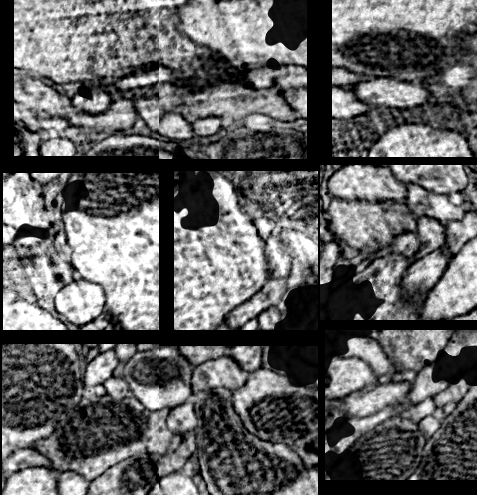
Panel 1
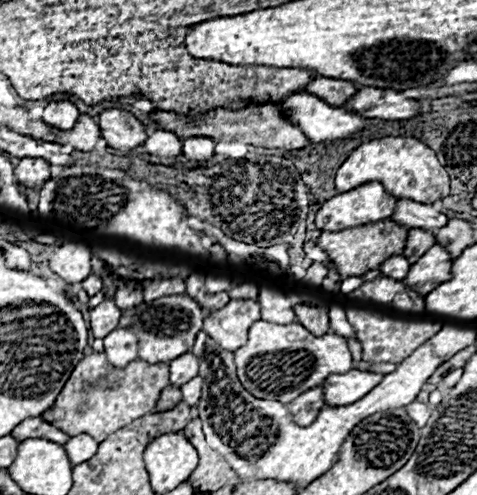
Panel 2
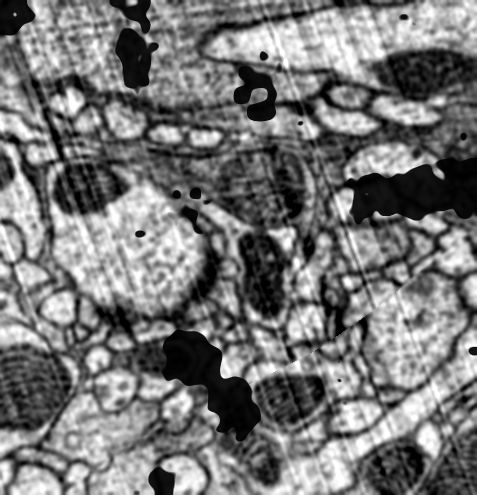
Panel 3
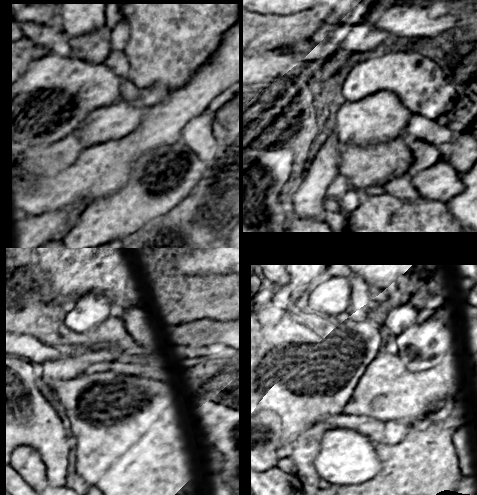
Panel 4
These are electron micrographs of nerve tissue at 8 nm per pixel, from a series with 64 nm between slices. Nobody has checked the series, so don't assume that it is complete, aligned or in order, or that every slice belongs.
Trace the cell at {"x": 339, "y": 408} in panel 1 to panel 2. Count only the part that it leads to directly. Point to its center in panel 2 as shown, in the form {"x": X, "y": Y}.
{"x": 304, "y": 409}

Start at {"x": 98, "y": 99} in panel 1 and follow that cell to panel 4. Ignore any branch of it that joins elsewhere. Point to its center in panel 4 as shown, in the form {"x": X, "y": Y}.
{"x": 92, "y": 310}

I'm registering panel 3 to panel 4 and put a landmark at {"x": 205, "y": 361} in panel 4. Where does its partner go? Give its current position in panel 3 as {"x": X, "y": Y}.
{"x": 236, "y": 146}

